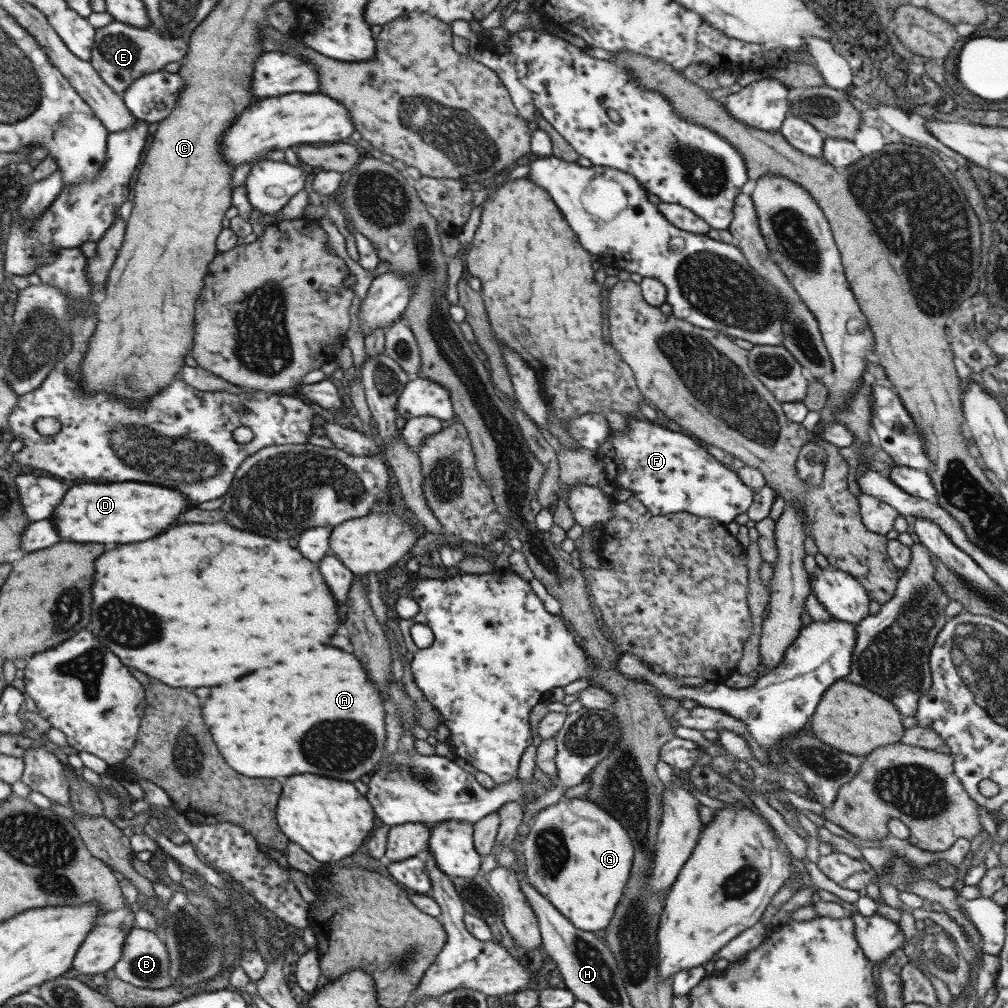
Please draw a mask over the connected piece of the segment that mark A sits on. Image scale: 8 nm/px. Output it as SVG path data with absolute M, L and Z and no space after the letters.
M322 642L310 650L298 648L298 652L284 652L280 654L278 664L274 662L236 682L212 688L202 708L202 718L224 760L248 778L283 779L310 772L352 783L372 773L384 760L386 752L384 700L378 700L379 693L376 694L376 688L368 678L362 664L352 654L328 648Z

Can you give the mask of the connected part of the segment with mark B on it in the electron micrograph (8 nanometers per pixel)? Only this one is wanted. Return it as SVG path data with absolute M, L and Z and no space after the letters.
M134 927L126 934L120 960L113 968L114 974L116 974L116 978L124 982L129 982L132 986L137 986L138 988L151 988L156 990L172 987L169 960L168 949L166 949L161 934Z

